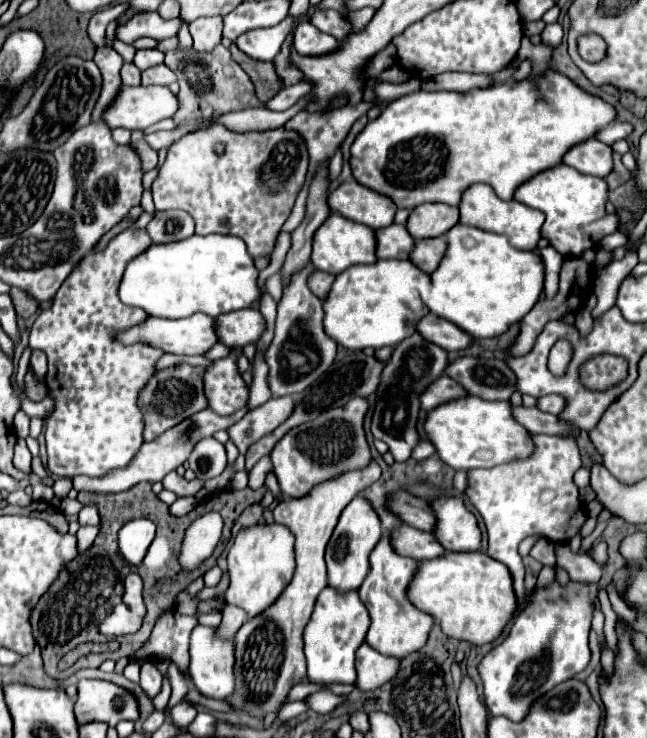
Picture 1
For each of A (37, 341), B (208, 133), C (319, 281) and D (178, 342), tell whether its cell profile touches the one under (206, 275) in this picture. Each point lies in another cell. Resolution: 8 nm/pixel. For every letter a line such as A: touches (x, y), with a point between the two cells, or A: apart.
A: touches (121, 279)
B: touches (228, 235)
C: apart
D: touches (182, 317)

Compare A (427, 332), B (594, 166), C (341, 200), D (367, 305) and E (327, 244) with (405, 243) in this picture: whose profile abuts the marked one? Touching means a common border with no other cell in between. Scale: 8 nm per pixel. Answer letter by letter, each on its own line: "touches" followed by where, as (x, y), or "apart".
A: apart
B: apart
C: touches (384, 227)
D: touches (393, 258)
E: touches (375, 245)

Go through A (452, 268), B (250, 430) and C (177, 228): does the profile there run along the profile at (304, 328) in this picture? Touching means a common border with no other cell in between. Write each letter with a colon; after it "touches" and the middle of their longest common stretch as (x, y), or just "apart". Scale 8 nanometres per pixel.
A: apart
B: touches (282, 396)
C: apart

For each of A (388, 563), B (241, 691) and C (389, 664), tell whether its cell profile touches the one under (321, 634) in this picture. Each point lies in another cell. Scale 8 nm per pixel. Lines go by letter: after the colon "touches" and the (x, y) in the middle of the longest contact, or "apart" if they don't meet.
A: touches (367, 612)
B: touches (303, 635)
C: touches (355, 664)

